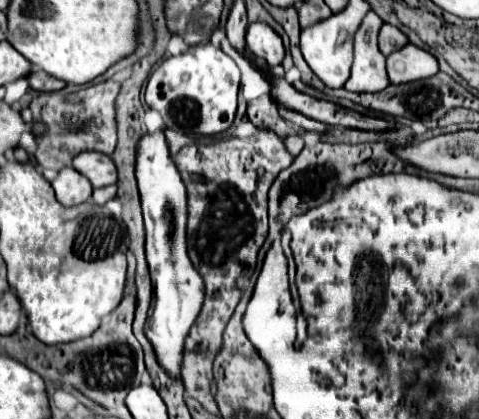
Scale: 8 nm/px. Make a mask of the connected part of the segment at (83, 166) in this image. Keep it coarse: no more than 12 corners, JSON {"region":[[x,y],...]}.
{"region":[[83,151],[71,167],[93,187],[117,181],[109,155]]}

